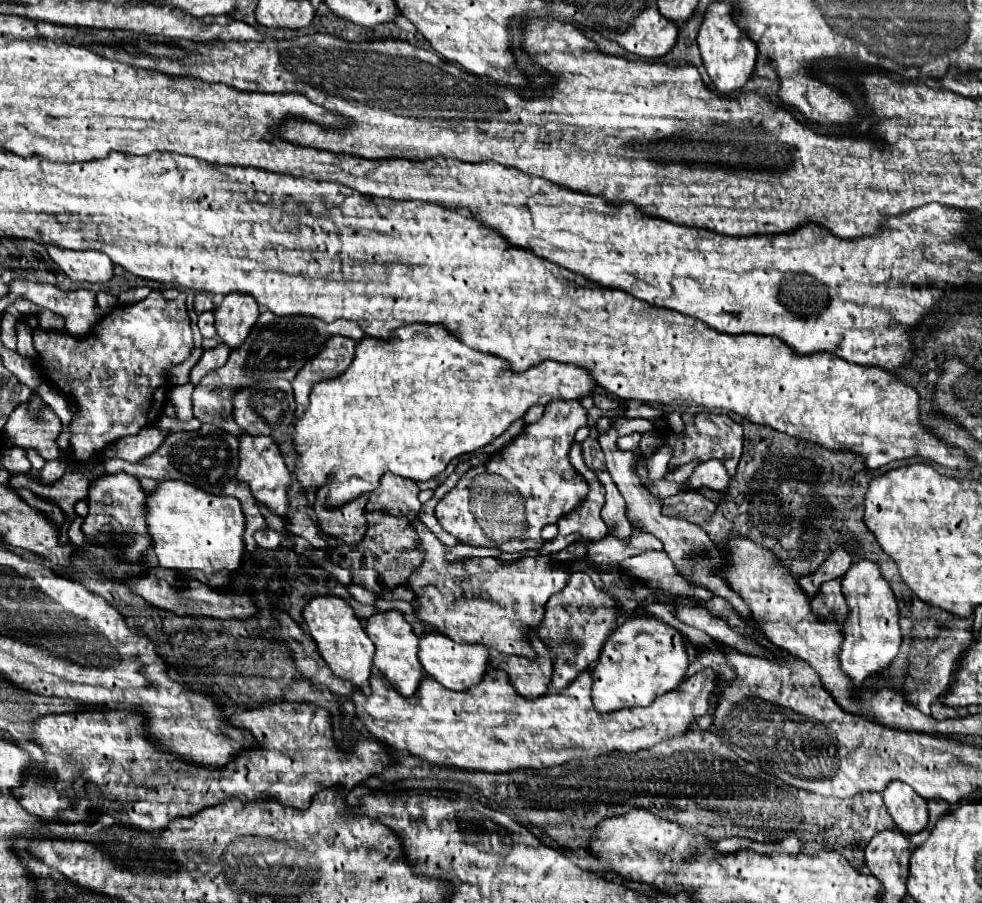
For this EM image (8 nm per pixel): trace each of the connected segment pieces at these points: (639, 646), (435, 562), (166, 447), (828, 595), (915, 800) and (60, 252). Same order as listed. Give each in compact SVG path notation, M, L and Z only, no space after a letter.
M647 615L643 619L627 619L607 637L597 665L591 671L593 707L599 713L625 707L647 707L655 697L679 687L687 667L687 643L677 629Z
M415 521L415 529L421 537L419 547L425 549L425 561L419 569L415 569L415 575L409 577L409 587L413 587L415 593L415 613L417 617L437 631L443 631L457 643L479 643L487 649L507 653L507 655L521 655L527 659L535 657L535 651L529 641L529 631L539 629L543 615L545 615L545 603L551 595L561 593L563 587L569 581L569 567L573 561L559 561L555 563L549 555L535 555L535 557L523 557L513 563L501 563L495 557L469 557L469 559L457 559L449 563L445 559L445 545L419 521Z
M203 425L199 431L193 433L169 433L161 447L151 453L149 457L141 459L139 463L127 463L123 459L109 459L105 461L107 473L129 473L133 477L149 477L155 481L163 479L179 479L191 483L203 491L221 495L223 485L229 483L237 473L239 463L239 441L235 435L221 431L215 425Z
M835 579L835 581L827 581L819 595L815 599L811 599L811 607L819 611L819 617L829 619L831 617L845 617L847 615L847 603L843 599L843 593L841 593L841 579Z
M891 781L887 789L883 791L883 801L893 817L895 825L907 833L915 835L925 829L929 817L927 817L927 801L919 797L907 783L903 781Z
M49 245L47 253L51 261L73 281L109 283L113 279L113 263L99 251L71 251Z

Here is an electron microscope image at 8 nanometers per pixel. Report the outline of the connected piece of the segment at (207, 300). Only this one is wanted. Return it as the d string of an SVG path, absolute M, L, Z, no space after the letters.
M197 293L195 295L195 313L203 313L203 311L213 311L215 305L211 301L211 295L207 293Z

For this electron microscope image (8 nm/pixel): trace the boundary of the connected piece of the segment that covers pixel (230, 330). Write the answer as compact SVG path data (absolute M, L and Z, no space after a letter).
M231 293L225 295L223 303L213 311L215 313L215 329L223 343L231 349L239 347L257 323L259 305L251 295L245 293Z

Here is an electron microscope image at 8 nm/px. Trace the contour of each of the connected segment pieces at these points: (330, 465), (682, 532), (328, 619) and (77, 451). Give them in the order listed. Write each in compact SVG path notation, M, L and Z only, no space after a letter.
M415 323L415 325L407 325L407 327L399 329L389 339L363 337L357 343L355 357L353 357L351 365L347 367L347 371L343 375L335 377L335 379L327 379L327 381L315 383L315 387L311 389L311 397L309 397L311 401L309 401L307 411L301 415L301 419L295 419L295 423L293 423L295 425L295 433L291 435L291 441L295 445L295 453L299 455L297 463L295 463L295 475L297 475L297 481L301 485L301 491L305 491L305 493L311 487L315 491L325 487L327 481L331 479L329 493L327 493L327 499L325 499L325 507L335 509L335 507L341 507L341 505L357 499L363 493L375 491L379 487L379 479L387 471L393 473L393 475L399 475L399 477L409 477L413 481L427 481L427 479L443 473L451 459L455 459L459 455L465 455L465 453L473 453L473 451L489 445L493 439L497 439L501 433L505 433L507 427L515 419L523 417L525 411L531 405L547 405L547 403L557 401L557 399L587 397L587 395L591 395L593 387L595 387L595 383L591 383L591 375L587 375L587 371L579 371L579 367L571 367L571 365L563 365L563 363L555 363L555 361L543 361L539 365L533 365L525 373L513 373L507 367L507 361L503 361L503 359L499 359L495 355L483 355L481 351L475 351L475 349L469 349L469 347L459 347L459 341L441 325L421 325L421 323Z
M619 415L619 417L613 419L609 431L599 435L599 443L601 443L601 449L603 449L603 453L605 453L607 469L609 469L611 477L613 477L617 489L619 489L621 495L625 497L629 521L631 521L633 525L639 525L643 531L653 533L657 539L663 541L665 553L671 557L671 561L675 563L677 571L679 571L685 579L689 577L689 581L693 581L695 585L707 587L709 591L713 591L713 595L719 595L719 597L723 597L723 599L727 599L727 601L739 611L741 617L751 619L751 609L749 609L749 607L743 603L743 599L729 587L729 583L727 583L723 577L717 575L717 569L723 567L725 561L723 561L719 549L715 547L715 543L709 539L709 535L707 535L701 527L697 527L697 525L693 525L693 523L689 523L689 521L669 519L669 517L661 515L661 499L653 497L653 495L649 493L647 485L645 485L645 483L637 477L637 473L635 473L635 459L637 459L637 457L643 457L643 455L641 455L641 449L621 451L621 449L617 447L617 443L615 443L617 437L629 435L629 433L635 433L635 431L637 431L637 433L645 433L645 431L647 431L647 423L653 423L653 421L649 421L649 419L639 419L639 417L629 419L629 417Z
M325 595L325 597L313 597L305 607L303 607L303 621L317 643L317 651L321 659L327 663L327 667L333 671L335 677L351 681L355 687L359 687L361 693L367 695L369 687L369 677L371 677L371 665L373 665L373 653L375 647L367 633L361 627L361 621L355 617L351 605L335 595Z
M151 291L143 301L133 305L117 305L111 315L85 339L75 339L69 333L33 333L33 345L39 353L39 371L45 377L51 377L53 385L67 393L67 397L77 397L77 415L73 417L69 431L71 431L71 451L77 463L85 463L97 457L99 449L105 451L107 445L113 441L135 435L143 427L151 425L161 409L165 407L165 399L169 393L167 383L167 369L175 367L177 363L185 361L193 351L193 337L191 337L191 321L185 309L185 293L179 293L175 299L165 299L161 291Z

